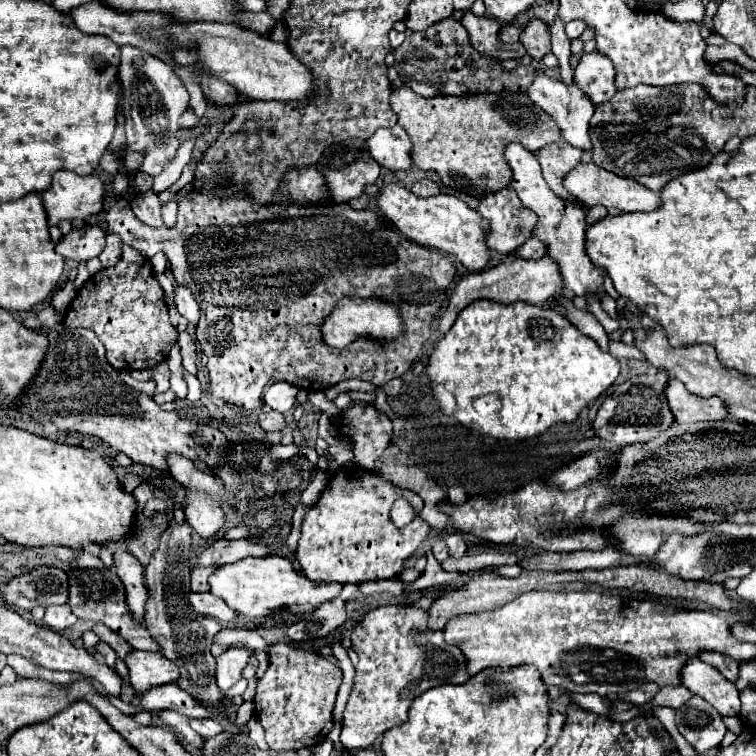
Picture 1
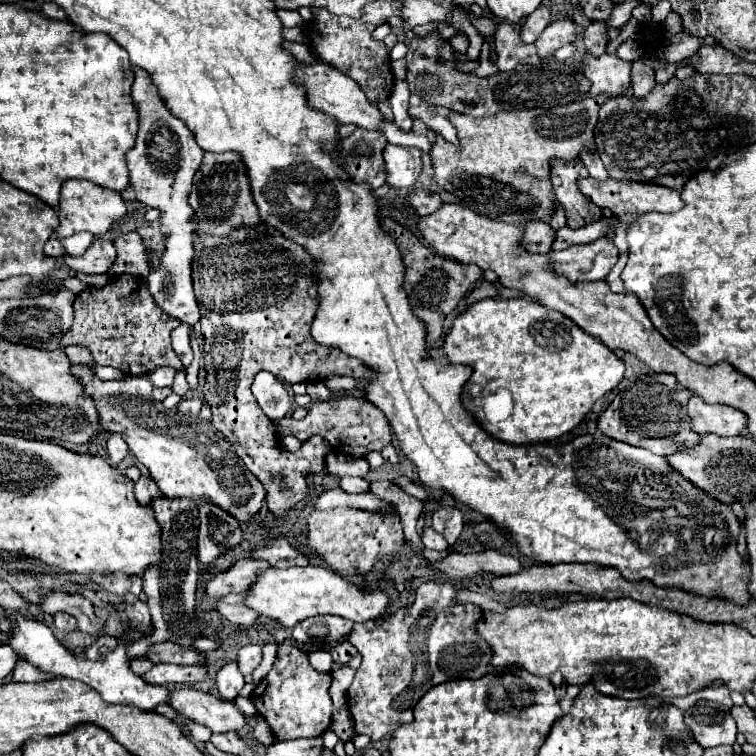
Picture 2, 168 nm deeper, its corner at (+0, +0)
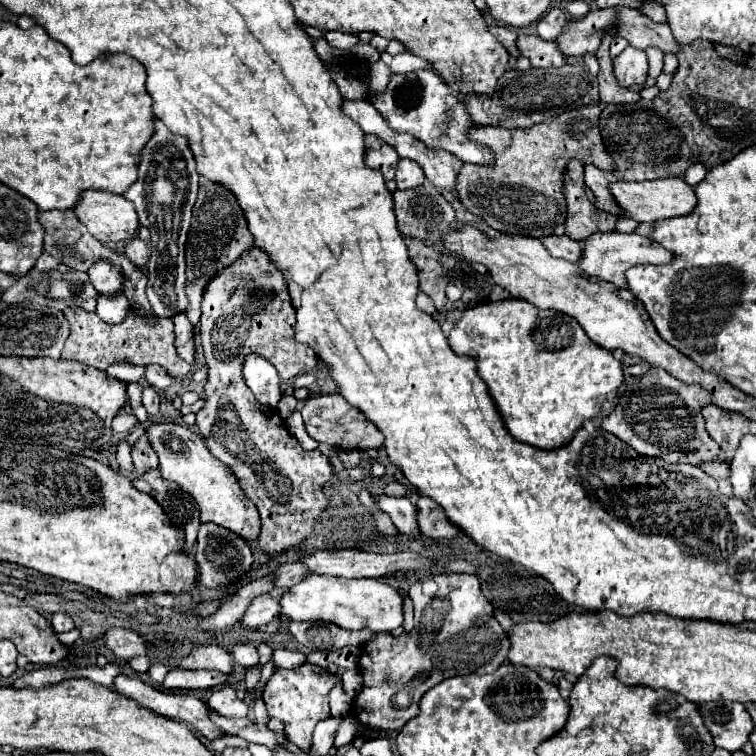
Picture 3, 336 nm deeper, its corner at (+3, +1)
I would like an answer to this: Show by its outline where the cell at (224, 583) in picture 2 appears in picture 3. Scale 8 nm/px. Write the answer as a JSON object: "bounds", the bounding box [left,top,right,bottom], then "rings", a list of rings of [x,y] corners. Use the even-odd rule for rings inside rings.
{"bounds":[273,562,309,588],"rings":[[[287,562],[287,564],[279,564],[273,572],[275,576],[275,586],[281,586],[281,588],[289,588],[289,586],[295,586],[297,582],[301,582],[301,578],[305,578],[305,574],[309,574],[309,568],[301,562]]]}

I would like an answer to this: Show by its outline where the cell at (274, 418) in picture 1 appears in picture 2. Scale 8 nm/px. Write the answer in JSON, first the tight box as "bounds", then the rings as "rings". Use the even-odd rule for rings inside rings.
{"bounds":[272,397,392,459],"rings":[[[338,397],[332,401],[328,399],[322,403],[312,403],[308,415],[302,421],[296,421],[294,417],[282,417],[274,419],[272,427],[278,433],[278,437],[294,435],[300,441],[306,441],[312,435],[320,435],[334,449],[342,447],[342,453],[348,453],[356,459],[364,459],[372,451],[382,451],[392,441],[392,429],[386,415],[376,405],[356,397]]]}

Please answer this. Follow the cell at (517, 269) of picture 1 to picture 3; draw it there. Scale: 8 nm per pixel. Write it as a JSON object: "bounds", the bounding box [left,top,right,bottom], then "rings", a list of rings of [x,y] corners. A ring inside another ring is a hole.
{"bounds":[581,234,673,288],"rings":[[[593,234],[583,242],[583,258],[581,258],[581,270],[589,276],[603,278],[607,282],[613,282],[617,288],[625,288],[625,270],[637,264],[669,264],[673,260],[673,252],[665,250],[661,244],[653,242],[651,238],[639,236],[639,234]]]}

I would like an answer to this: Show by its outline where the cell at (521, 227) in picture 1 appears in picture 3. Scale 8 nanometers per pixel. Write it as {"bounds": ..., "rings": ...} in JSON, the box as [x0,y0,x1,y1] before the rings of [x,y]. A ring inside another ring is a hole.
{"bounds":[543,236,581,264],"rings":[[[547,236],[543,238],[543,244],[555,258],[563,258],[573,264],[579,264],[581,260],[581,242],[573,242],[569,236]]]}

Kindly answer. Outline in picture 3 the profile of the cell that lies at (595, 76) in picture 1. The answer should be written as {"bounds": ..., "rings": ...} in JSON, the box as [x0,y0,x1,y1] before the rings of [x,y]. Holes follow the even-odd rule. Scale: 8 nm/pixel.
{"bounds":[615,46,649,86],"rings":[[[627,46],[615,60],[615,78],[621,86],[643,86],[649,74],[649,60],[645,50],[637,50],[633,46]]]}

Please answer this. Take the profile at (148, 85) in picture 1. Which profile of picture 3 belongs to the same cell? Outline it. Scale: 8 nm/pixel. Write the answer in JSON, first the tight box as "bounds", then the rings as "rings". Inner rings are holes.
{"bounds":[123,120,199,318],"rings":[[[155,120],[155,134],[143,148],[137,182],[123,194],[135,204],[139,222],[151,230],[151,258],[147,262],[147,298],[159,318],[171,318],[185,310],[185,240],[191,224],[191,208],[197,200],[199,174],[187,140],[169,132]]]}

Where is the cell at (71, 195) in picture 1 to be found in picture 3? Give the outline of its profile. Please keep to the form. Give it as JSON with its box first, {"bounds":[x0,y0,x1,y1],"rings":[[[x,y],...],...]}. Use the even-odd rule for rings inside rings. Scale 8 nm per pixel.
{"bounds":[73,190,139,242],"rings":[[[85,190],[73,208],[77,218],[99,242],[129,242],[139,230],[135,206],[119,194]]]}

